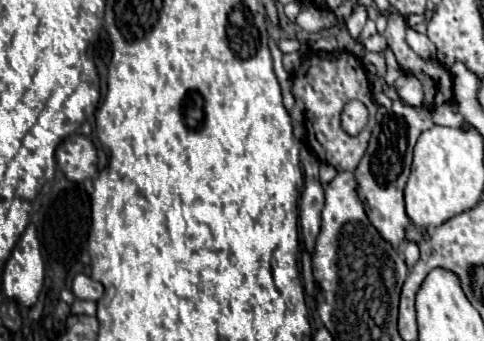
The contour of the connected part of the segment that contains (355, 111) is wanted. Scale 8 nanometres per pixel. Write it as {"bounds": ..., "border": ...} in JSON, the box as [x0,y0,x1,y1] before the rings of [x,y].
{"bounds":[342,102,368,136],"border":[[[348,102],[346,110],[342,112],[342,128],[346,134],[354,136],[368,124],[368,110],[362,106],[362,102]]]}

